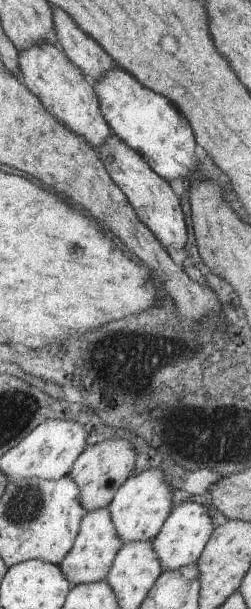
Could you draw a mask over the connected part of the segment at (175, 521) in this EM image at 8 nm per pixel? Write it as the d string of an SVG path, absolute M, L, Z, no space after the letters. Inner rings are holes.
M195 501L178 504L166 524L163 525L162 532L153 540L155 549L159 553L159 561L163 565L163 572L195 564L202 555L203 548L206 547L207 540L211 535L213 535L211 521L209 521L205 507L201 507L201 504Z

